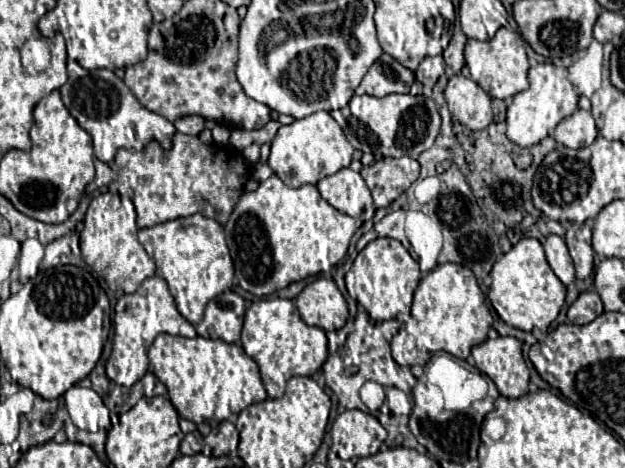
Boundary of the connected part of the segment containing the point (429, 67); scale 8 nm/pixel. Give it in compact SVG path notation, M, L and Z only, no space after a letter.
M437 55L437 57L427 57L419 65L419 69L415 71L415 77L417 77L417 81L421 81L425 85L425 89L431 89L443 73L445 73L445 69L443 69L443 57Z

